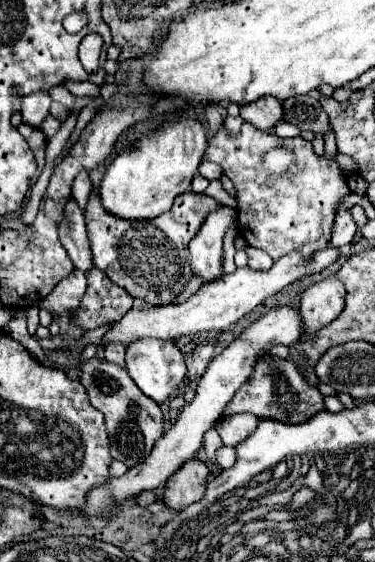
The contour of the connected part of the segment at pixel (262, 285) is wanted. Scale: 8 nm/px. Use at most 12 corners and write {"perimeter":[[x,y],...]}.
{"perimeter":[[289,252],[269,270],[237,268],[181,304],[131,308],[103,336],[139,338],[227,330],[265,298],[333,264]]}

